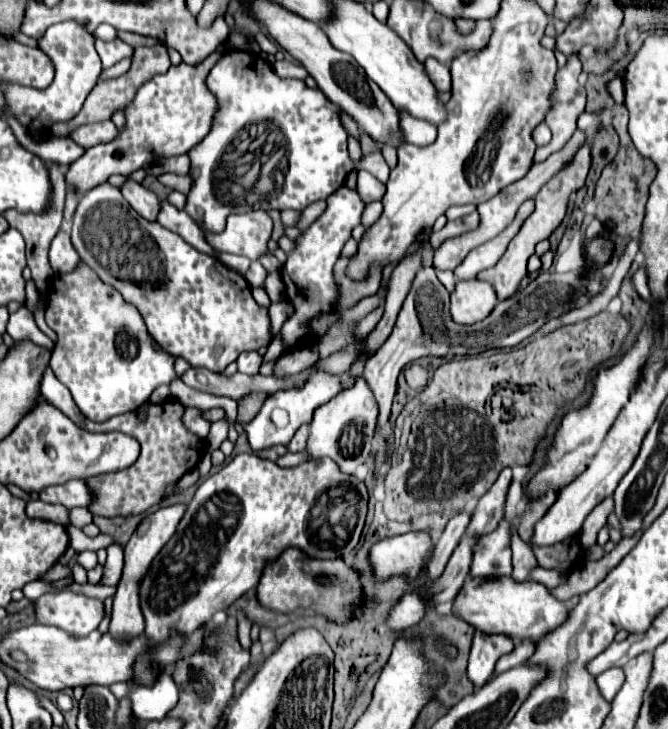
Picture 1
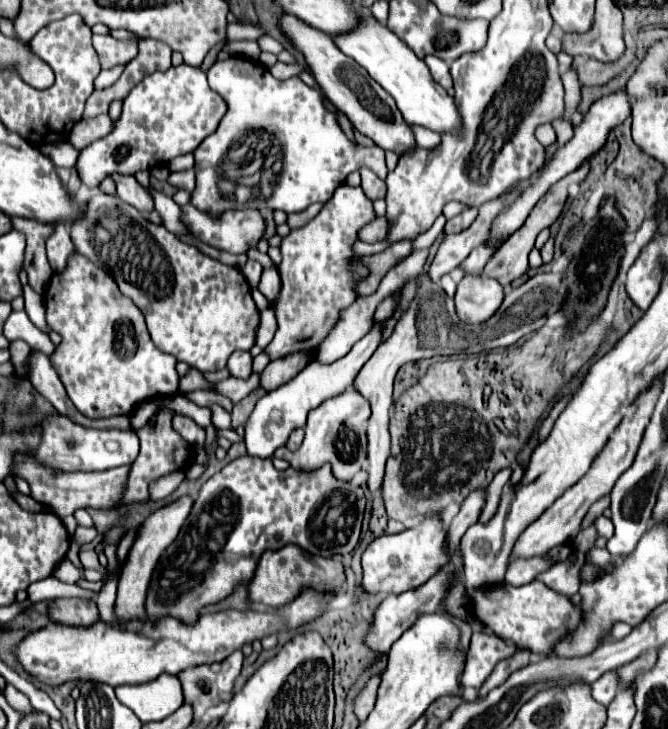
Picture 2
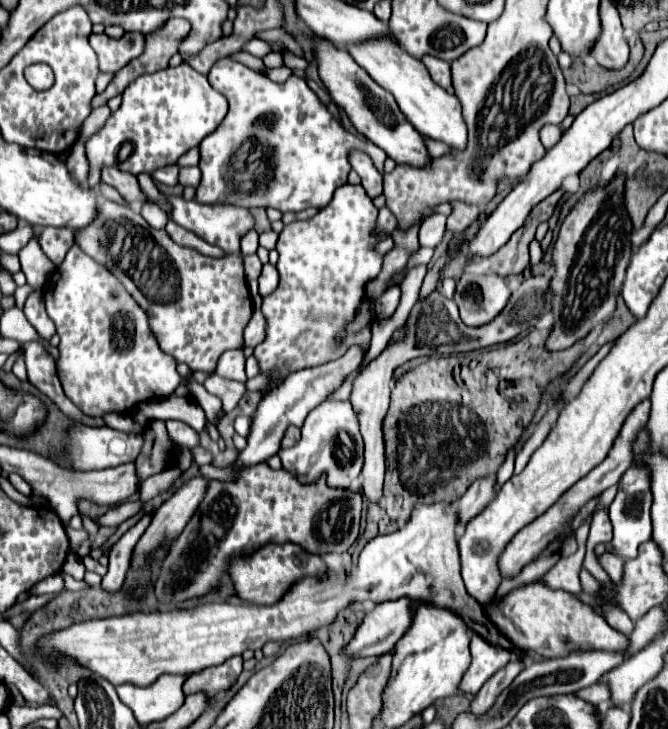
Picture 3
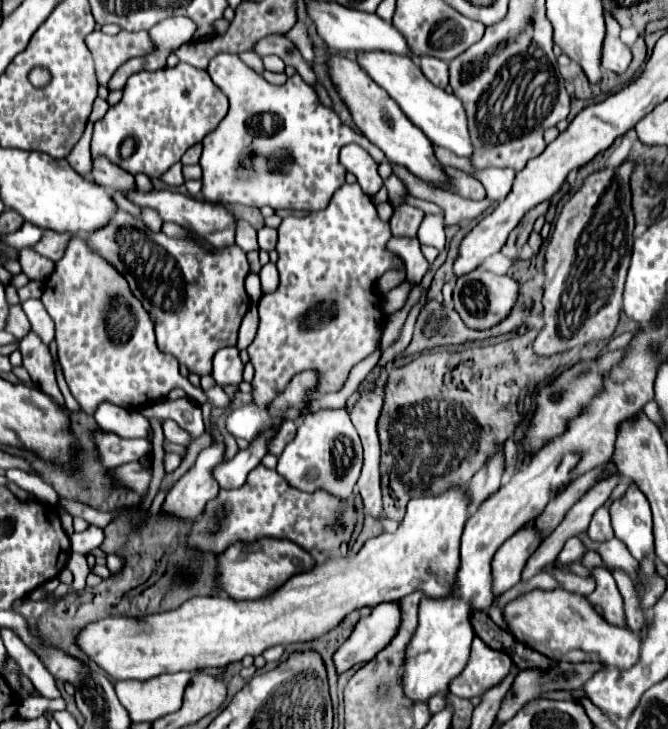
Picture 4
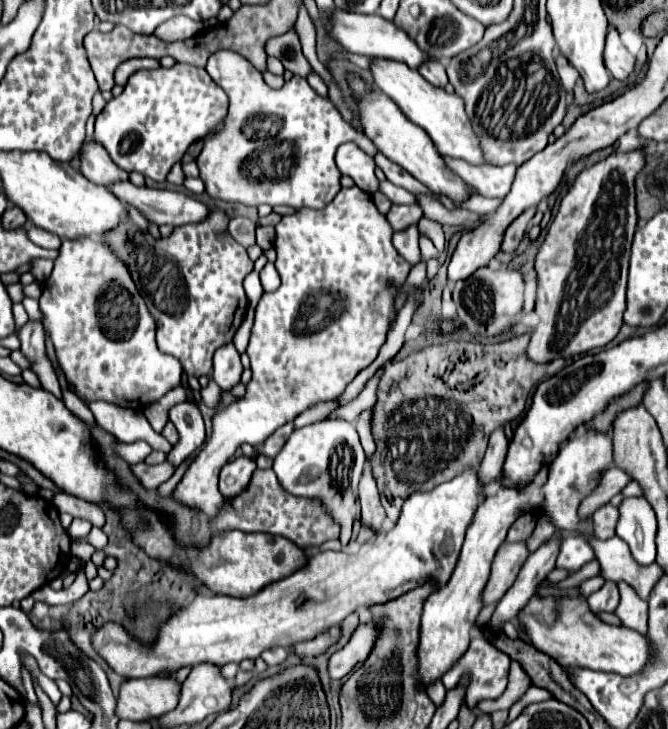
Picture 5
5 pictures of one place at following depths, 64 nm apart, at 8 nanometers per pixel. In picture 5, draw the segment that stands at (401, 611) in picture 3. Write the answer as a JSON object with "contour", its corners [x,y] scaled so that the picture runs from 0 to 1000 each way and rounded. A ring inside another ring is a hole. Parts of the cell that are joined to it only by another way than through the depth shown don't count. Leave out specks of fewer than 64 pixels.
{"contour":[[[557,853],[548,859],[536,859],[536,864],[527,870],[524,881],[494,900],[494,905],[491,905],[494,933],[515,930],[533,911],[545,908],[551,903],[551,894],[557,892],[560,875],[563,875],[563,861],[557,861]]]}

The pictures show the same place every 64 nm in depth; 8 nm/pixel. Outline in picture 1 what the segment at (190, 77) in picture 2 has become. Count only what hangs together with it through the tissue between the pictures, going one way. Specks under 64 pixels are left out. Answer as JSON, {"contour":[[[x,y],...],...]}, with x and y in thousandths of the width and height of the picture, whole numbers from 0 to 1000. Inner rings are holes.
{"contour":[[[320,71],[299,91],[266,88],[254,91],[249,102],[237,102],[216,112],[189,148],[189,170],[168,195],[132,203],[99,239],[102,252],[117,261],[138,261],[156,252],[168,239],[195,241],[198,236],[225,228],[237,217],[254,217],[284,209],[317,176],[326,154],[326,137],[308,121],[314,93],[329,82],[332,71]]]}

